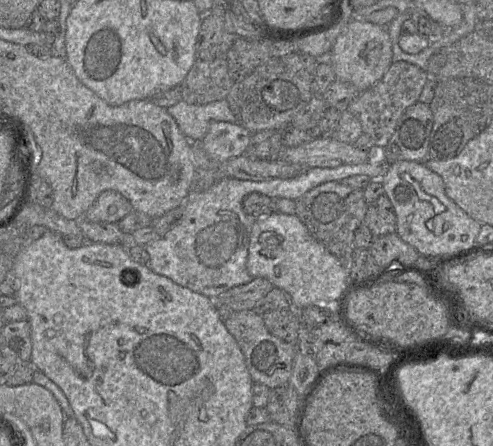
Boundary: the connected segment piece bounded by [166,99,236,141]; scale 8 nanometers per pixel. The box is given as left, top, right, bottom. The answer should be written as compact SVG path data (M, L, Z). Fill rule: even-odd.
M226 99L204 105L193 105L181 100L166 110L177 123L181 133L190 141L201 141L211 123L236 123Z

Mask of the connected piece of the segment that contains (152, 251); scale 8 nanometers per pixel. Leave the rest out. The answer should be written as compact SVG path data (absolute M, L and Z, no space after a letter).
M379 152L376 158L362 164L345 164L335 168L313 167L293 178L264 181L224 178L205 191L190 190L178 223L163 237L144 245L150 256L148 267L182 287L216 299L229 289L247 284L253 279L247 271L246 262L255 218L243 210L242 201L245 196L257 192L271 199L296 201L307 191L325 182L343 181L359 174L380 179L385 174L387 165L381 160Z

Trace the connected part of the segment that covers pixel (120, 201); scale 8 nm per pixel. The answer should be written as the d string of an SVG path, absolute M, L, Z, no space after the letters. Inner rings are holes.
M106 190L96 198L83 217L92 222L118 223L132 211L130 201L121 193Z

